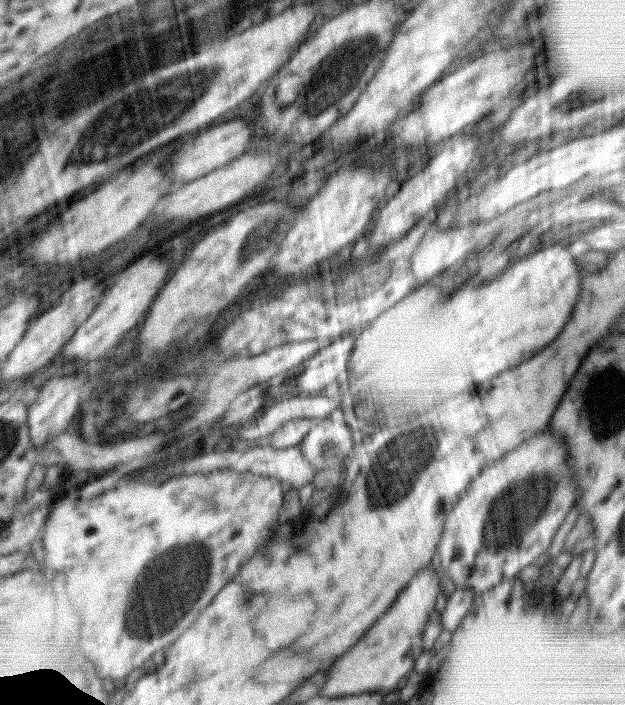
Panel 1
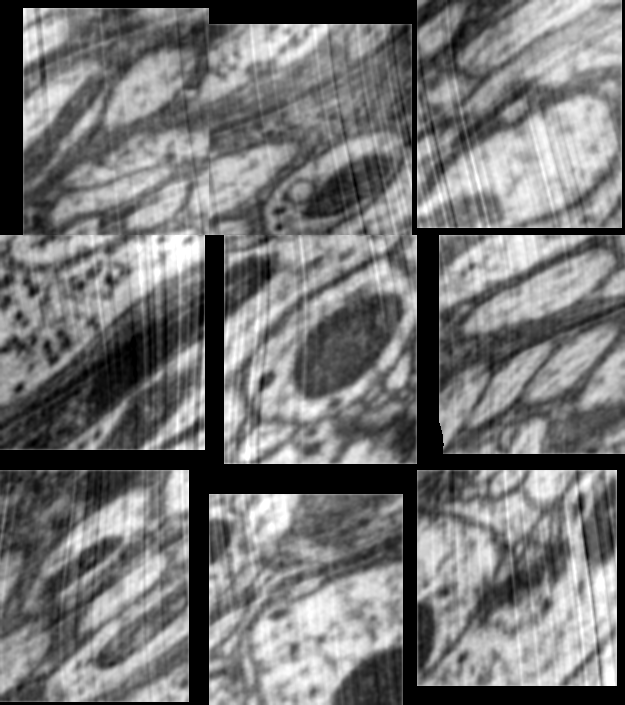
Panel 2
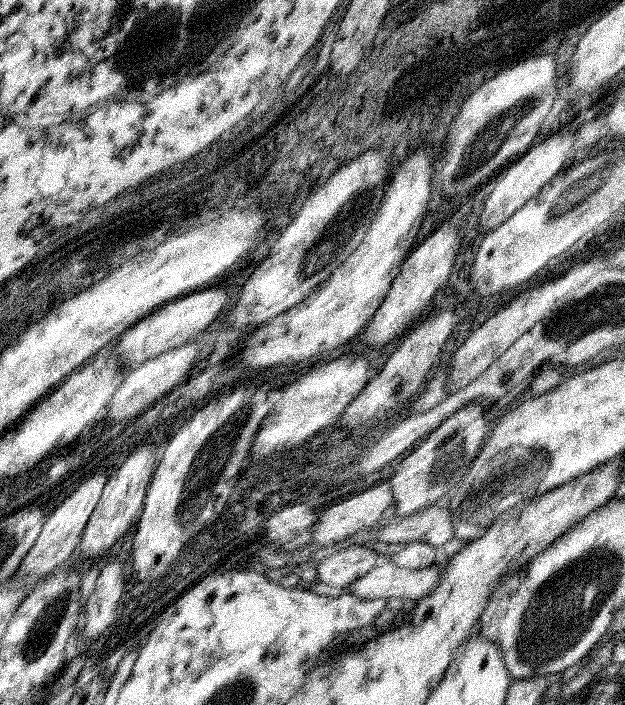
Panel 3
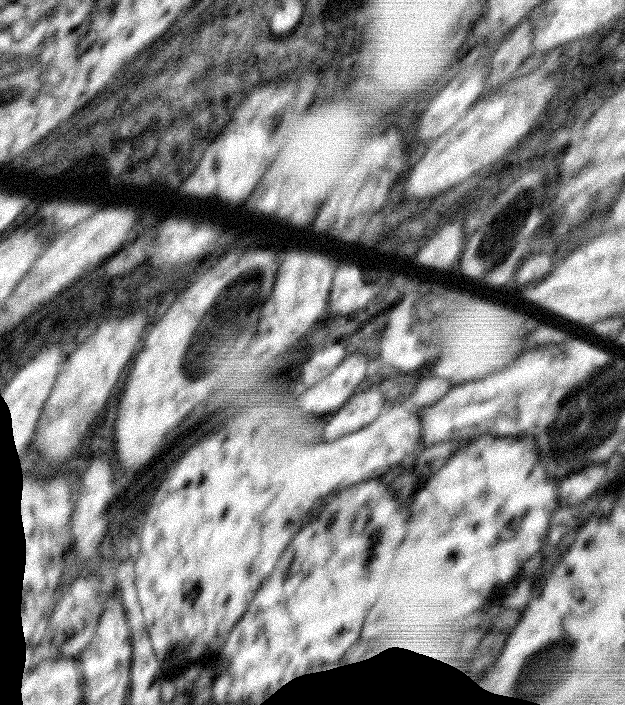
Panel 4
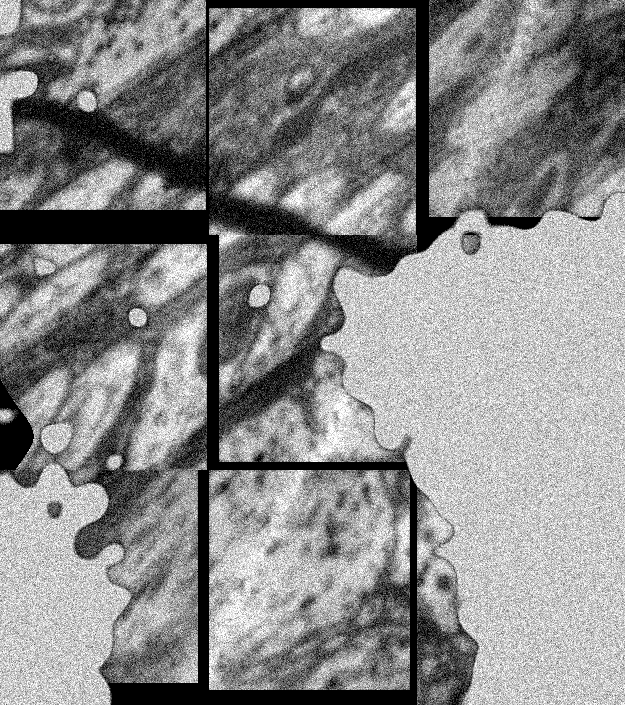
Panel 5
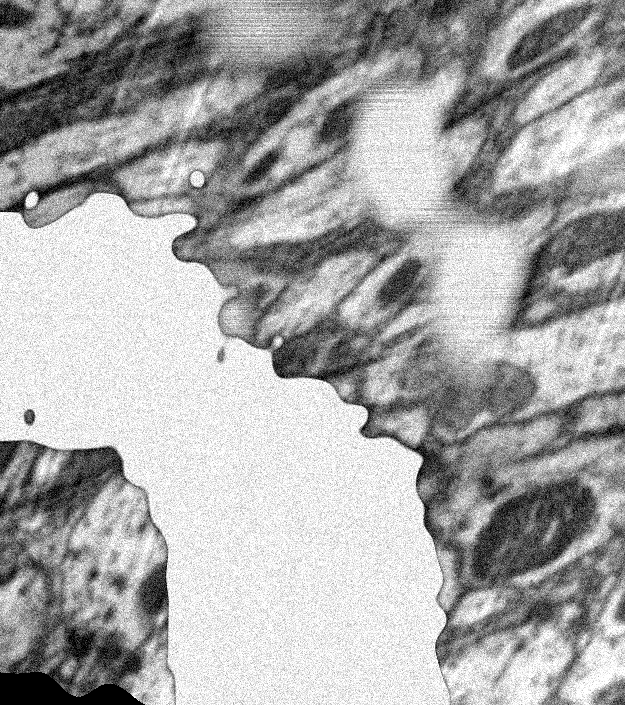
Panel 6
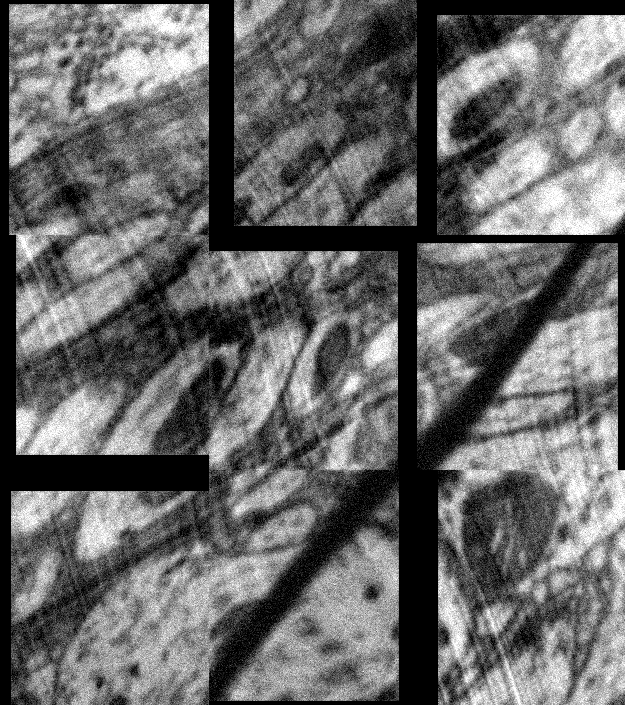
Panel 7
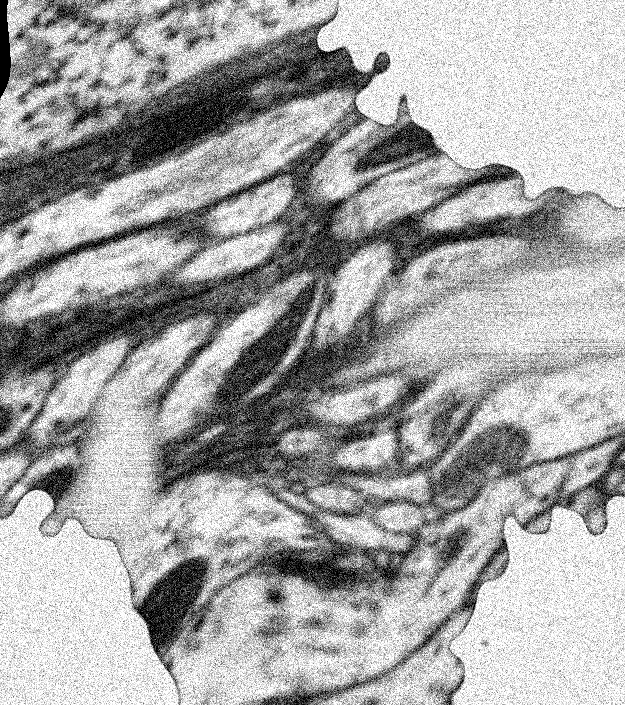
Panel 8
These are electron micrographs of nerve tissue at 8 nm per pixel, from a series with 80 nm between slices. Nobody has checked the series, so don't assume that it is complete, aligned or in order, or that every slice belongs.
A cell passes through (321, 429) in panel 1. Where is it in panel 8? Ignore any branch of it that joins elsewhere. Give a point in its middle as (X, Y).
(401, 517)

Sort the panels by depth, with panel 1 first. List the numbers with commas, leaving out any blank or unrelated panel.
1, 2, 8, 3, 6, 7, 4, 5

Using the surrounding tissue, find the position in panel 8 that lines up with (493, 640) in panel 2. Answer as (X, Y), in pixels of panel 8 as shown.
(281, 592)

